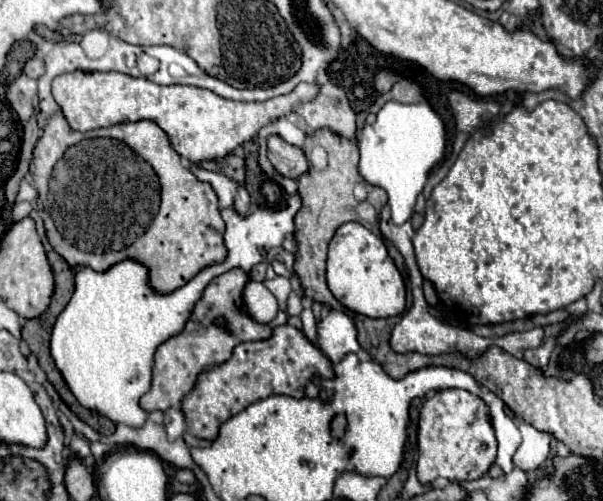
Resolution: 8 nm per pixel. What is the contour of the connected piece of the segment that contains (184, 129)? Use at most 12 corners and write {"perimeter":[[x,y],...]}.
{"perimeter":[[118,71],[52,95],[76,131],[154,121],[190,163],[224,159],[318,83],[242,103]]}

